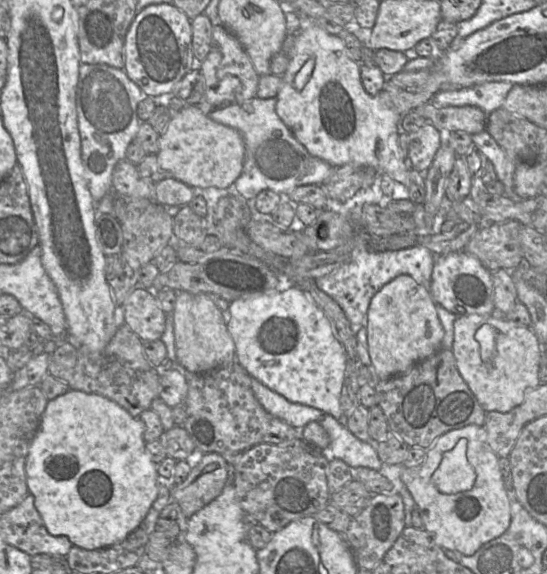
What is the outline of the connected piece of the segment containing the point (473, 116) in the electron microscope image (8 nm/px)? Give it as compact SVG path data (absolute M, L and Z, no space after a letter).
M429 102L414 111L433 125L441 137L450 132L464 131L473 135L486 130L487 115L477 107L437 107Z

